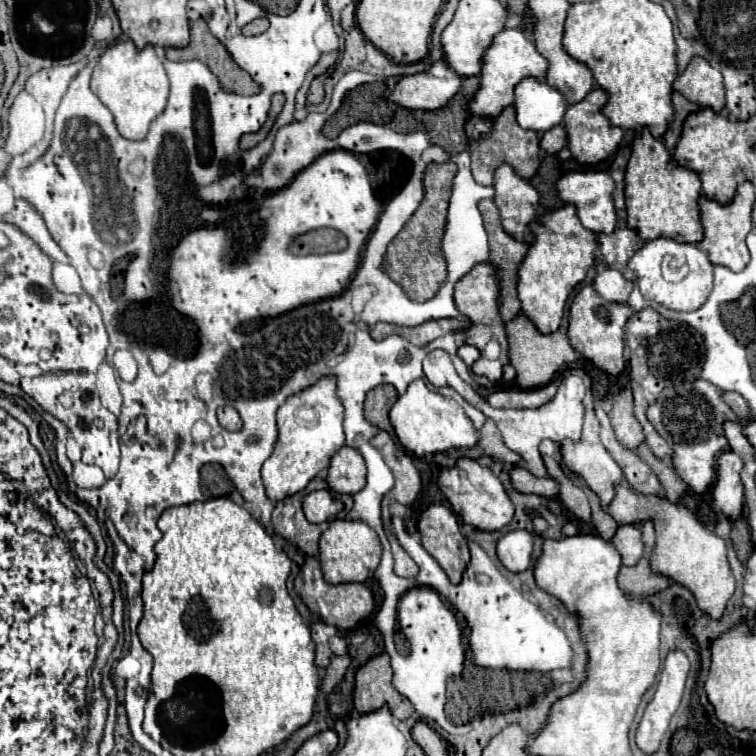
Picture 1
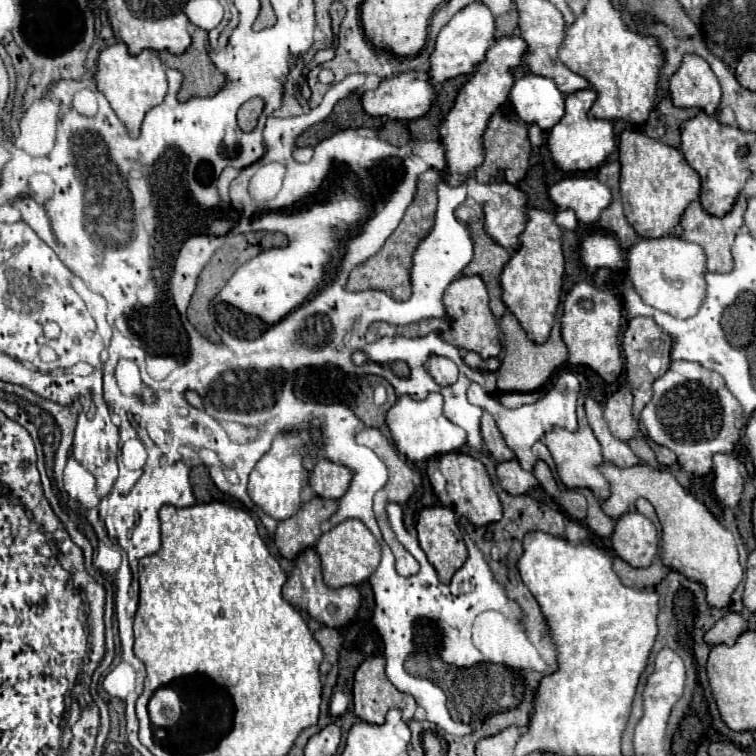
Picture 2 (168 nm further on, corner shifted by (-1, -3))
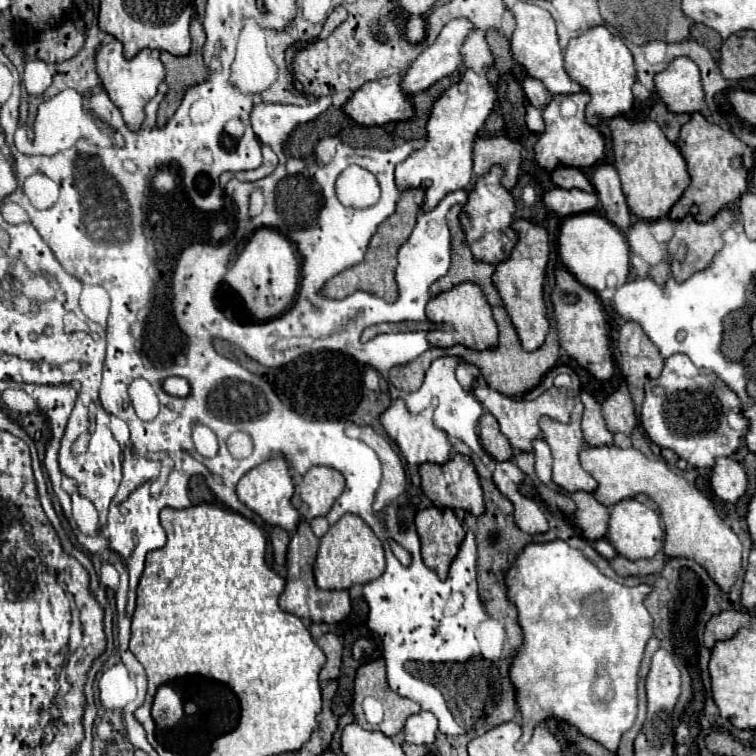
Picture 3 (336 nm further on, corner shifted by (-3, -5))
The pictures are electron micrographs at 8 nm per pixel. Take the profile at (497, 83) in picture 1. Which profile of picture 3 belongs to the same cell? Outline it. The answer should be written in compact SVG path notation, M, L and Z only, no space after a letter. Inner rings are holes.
M467 70L457 84L451 84L445 94L435 102L431 118L427 122L427 144L421 150L415 150L405 162L397 164L395 180L401 190L409 186L427 184L423 210L431 210L445 198L449 192L463 190L473 178L473 142L479 130L485 126L489 114L495 108L495 88L487 78L487 70L473 72Z

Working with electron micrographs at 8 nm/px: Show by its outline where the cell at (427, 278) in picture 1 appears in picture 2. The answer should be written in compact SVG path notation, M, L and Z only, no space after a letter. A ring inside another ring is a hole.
M427 170L417 178L417 192L413 202L409 204L403 220L395 228L395 232L385 240L383 248L371 256L367 262L359 264L355 270L351 270L349 280L345 284L345 290L383 290L393 300L407 300L411 296L411 284L409 284L409 270L411 270L411 252L417 248L419 240L423 240L423 234L431 230L433 216L435 216L435 204L437 204L437 182L441 180L437 170Z

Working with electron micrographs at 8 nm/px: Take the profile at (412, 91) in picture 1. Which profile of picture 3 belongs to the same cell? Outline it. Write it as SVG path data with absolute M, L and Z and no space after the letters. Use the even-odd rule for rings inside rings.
M403 74L379 78L363 84L343 106L355 122L365 126L383 126L387 122L409 120L415 110L411 96L401 88Z

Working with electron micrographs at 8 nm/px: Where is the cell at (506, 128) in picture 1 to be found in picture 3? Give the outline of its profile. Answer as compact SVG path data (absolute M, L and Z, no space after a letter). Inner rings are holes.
M479 136L473 150L475 176L485 176L493 164L499 164L505 170L503 186L511 190L519 176L521 144L507 136Z

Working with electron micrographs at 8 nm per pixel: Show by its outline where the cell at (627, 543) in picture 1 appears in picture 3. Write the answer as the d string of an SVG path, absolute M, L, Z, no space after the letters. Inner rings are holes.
M623 500L611 506L609 510L611 510L611 520L607 530L607 540L613 544L619 556L637 560L637 558L653 558L659 552L663 544L663 528L661 528L659 516L651 508L647 508L637 500Z

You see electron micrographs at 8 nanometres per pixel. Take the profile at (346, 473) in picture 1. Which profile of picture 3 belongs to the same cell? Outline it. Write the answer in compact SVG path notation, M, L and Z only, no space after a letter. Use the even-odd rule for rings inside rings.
M313 466L303 476L303 482L295 488L293 504L303 518L313 520L317 516L325 516L331 510L343 488L345 478L339 470L329 466Z

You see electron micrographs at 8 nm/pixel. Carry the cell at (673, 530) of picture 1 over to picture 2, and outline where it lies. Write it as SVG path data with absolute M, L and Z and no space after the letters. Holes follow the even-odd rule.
M603 462L599 464L599 472L611 486L609 498L601 504L603 512L611 518L619 518L633 506L637 498L647 498L655 506L663 528L663 540L660 541L663 564L683 572L685 576L691 576L691 580L699 580L707 588L707 602L711 606L727 606L731 594L743 578L743 568L739 564L733 534L709 512L709 508L691 492L687 492L667 470L657 470L647 464L619 468L611 462Z

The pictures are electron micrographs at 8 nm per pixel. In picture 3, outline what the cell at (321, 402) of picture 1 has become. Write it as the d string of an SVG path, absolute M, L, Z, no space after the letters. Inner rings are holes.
M283 456L261 462L253 470L249 470L237 484L237 496L247 508L257 512L267 524L281 526L287 532L297 530L297 524L299 524L299 512L293 506L293 492L295 492L295 486L293 486L291 470Z

